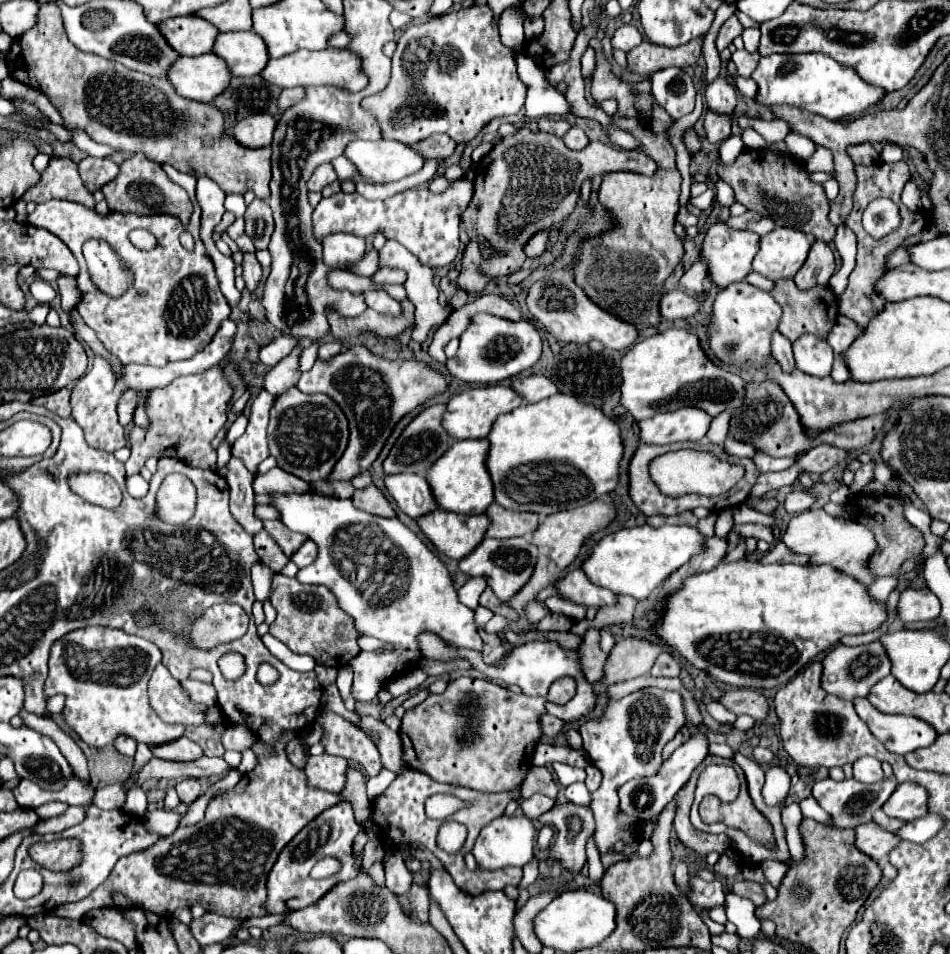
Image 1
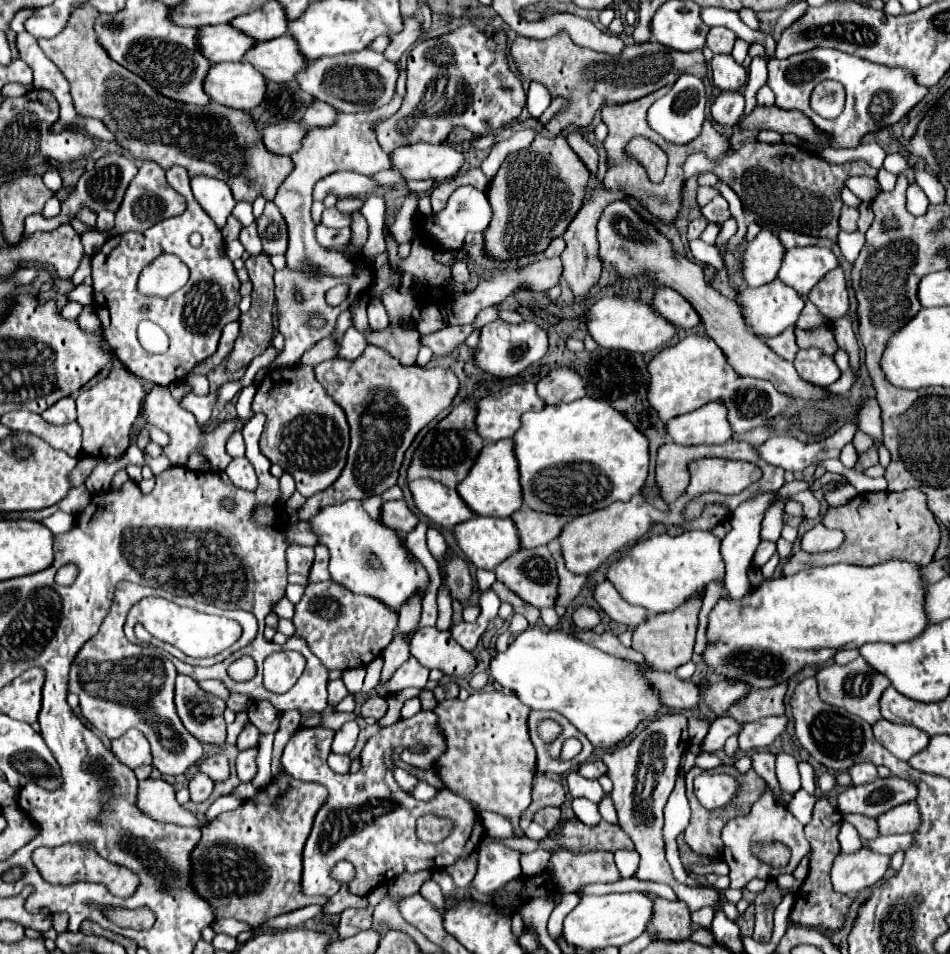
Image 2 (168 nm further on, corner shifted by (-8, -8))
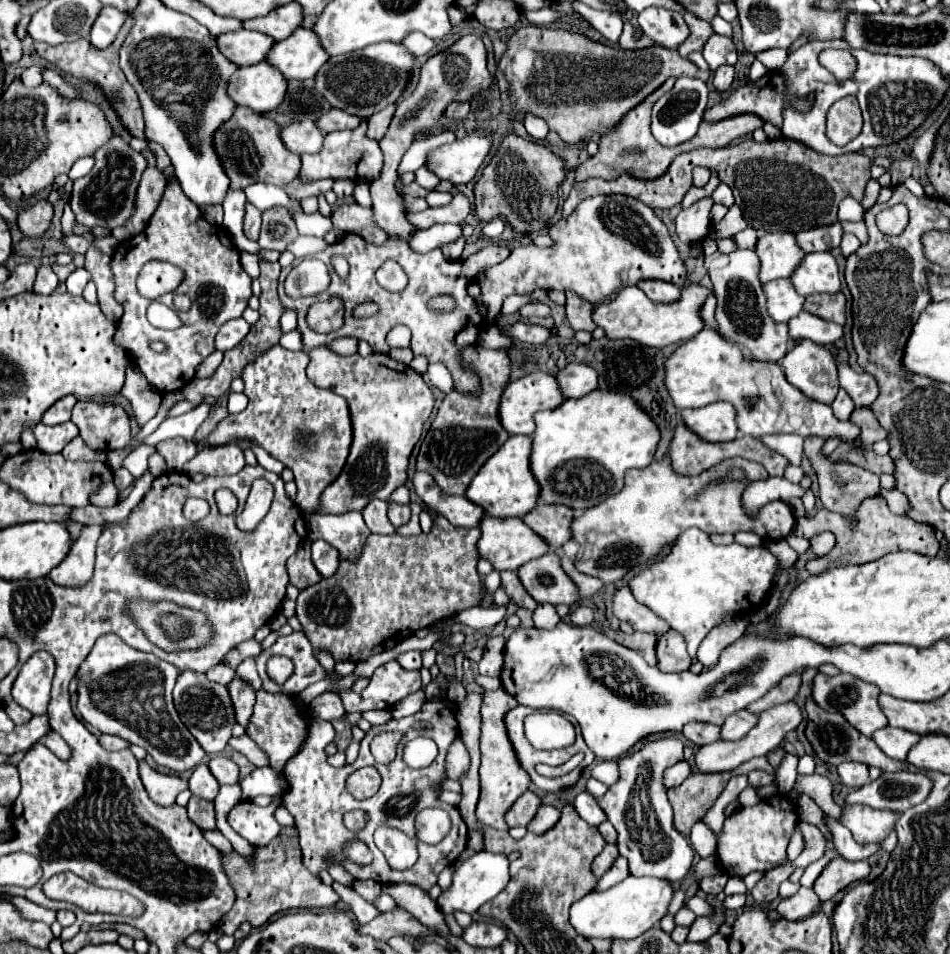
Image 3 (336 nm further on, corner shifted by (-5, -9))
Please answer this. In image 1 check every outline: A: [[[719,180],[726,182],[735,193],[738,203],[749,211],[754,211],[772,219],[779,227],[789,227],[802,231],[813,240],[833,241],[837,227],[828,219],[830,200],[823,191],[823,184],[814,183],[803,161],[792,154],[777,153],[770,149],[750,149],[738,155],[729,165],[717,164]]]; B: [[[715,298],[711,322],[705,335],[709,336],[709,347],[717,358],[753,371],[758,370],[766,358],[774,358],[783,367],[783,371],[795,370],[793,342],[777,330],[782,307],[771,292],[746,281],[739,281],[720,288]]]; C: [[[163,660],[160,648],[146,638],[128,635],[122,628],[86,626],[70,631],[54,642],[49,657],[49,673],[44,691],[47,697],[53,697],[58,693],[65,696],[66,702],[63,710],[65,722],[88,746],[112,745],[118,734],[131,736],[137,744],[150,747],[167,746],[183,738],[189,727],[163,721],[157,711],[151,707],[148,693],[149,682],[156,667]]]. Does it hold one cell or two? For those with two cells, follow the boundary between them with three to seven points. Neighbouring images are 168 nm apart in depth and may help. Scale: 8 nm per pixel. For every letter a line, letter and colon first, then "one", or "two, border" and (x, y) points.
A: one
B: two, border (777, 330), (770, 338), (771, 357)
C: one

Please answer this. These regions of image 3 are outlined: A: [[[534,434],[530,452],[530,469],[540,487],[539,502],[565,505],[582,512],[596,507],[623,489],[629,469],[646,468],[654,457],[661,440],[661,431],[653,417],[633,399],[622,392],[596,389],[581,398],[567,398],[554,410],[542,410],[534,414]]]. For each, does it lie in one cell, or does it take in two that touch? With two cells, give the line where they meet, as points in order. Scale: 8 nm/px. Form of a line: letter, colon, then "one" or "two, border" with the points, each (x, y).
A: one

